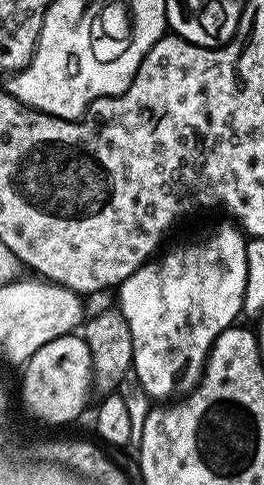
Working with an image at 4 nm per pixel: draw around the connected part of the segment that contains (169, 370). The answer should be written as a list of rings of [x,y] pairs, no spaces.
[[[224,222],[220,229],[213,236],[208,236],[205,240],[200,240],[197,244],[184,244],[181,248],[172,248],[168,253],[157,255],[155,258],[149,259],[147,264],[144,264],[138,270],[134,270],[134,274],[130,274],[130,278],[126,278],[118,286],[120,292],[120,304],[118,311],[126,318],[126,326],[130,328],[130,334],[127,339],[132,340],[134,354],[132,355],[132,372],[136,380],[140,383],[140,388],[149,396],[150,399],[156,400],[152,402],[168,402],[173,398],[184,398],[191,393],[192,389],[201,383],[200,375],[204,372],[204,364],[209,363],[212,345],[220,339],[220,335],[226,329],[233,327],[237,323],[236,320],[242,316],[244,306],[244,291],[246,290],[246,274],[248,267],[246,266],[246,246],[248,240],[239,227],[232,222]]]

